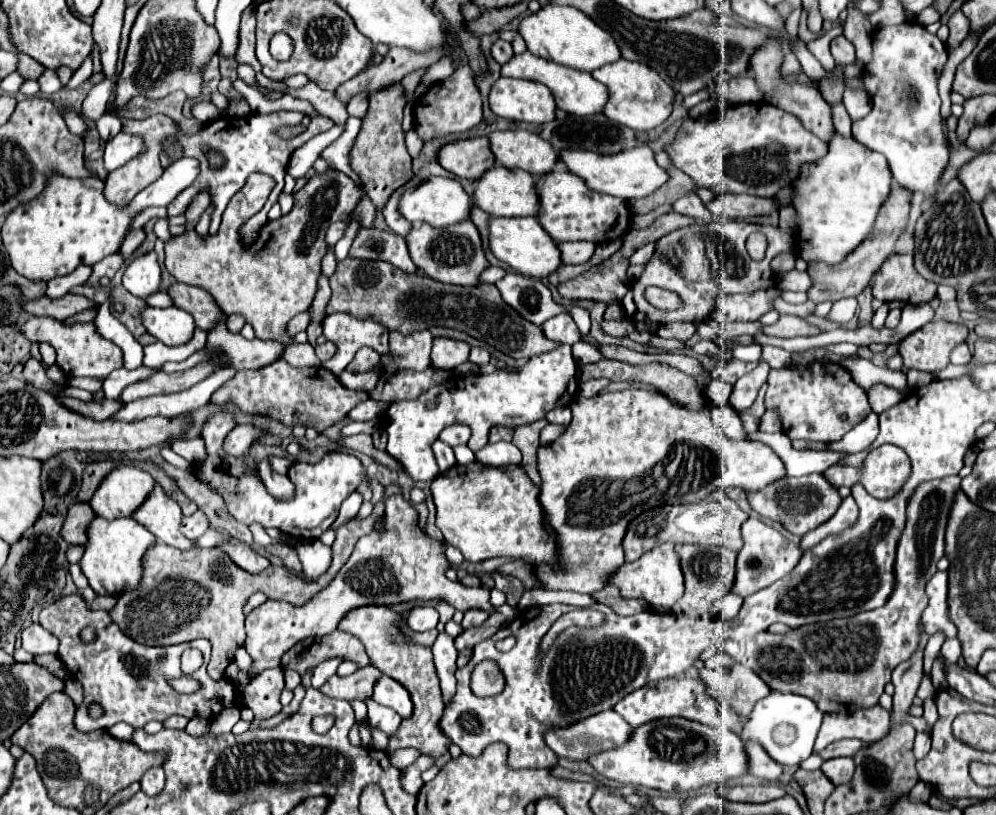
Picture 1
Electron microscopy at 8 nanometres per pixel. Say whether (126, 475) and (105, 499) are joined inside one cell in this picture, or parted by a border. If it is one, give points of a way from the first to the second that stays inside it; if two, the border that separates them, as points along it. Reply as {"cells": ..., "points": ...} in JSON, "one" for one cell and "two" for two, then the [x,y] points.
{"cells":"one","points":[[103,494]]}

